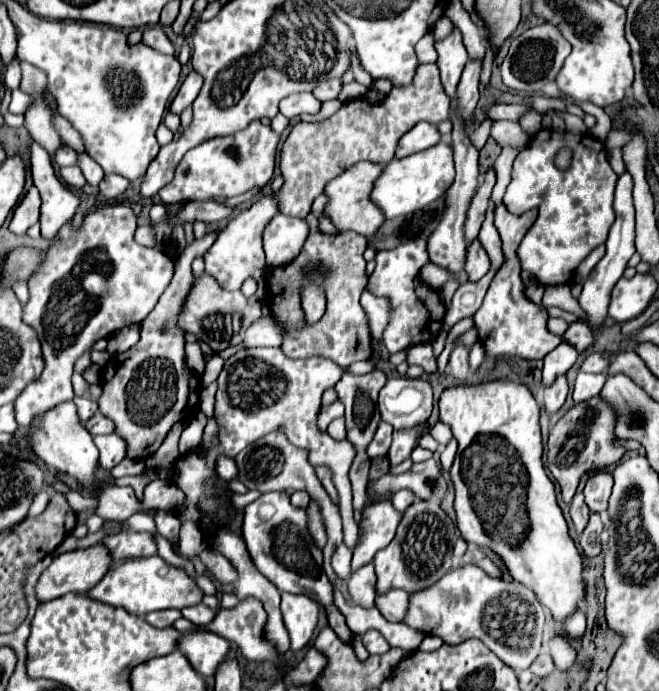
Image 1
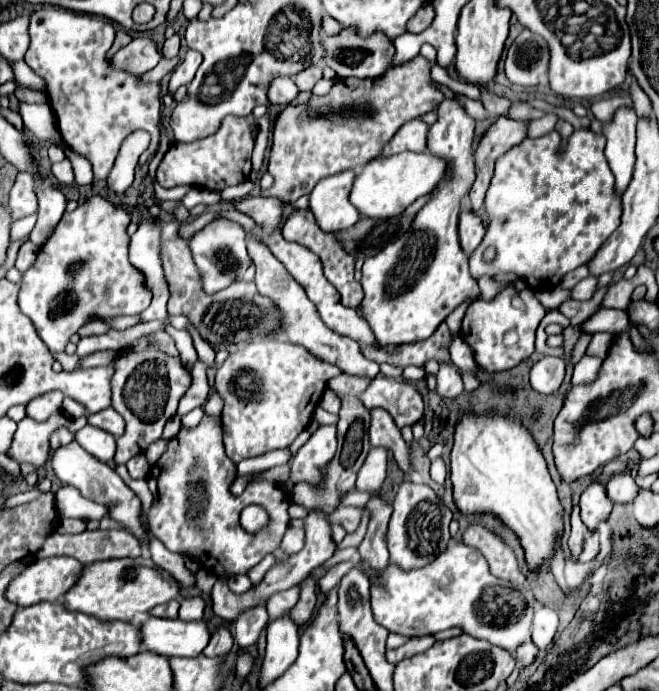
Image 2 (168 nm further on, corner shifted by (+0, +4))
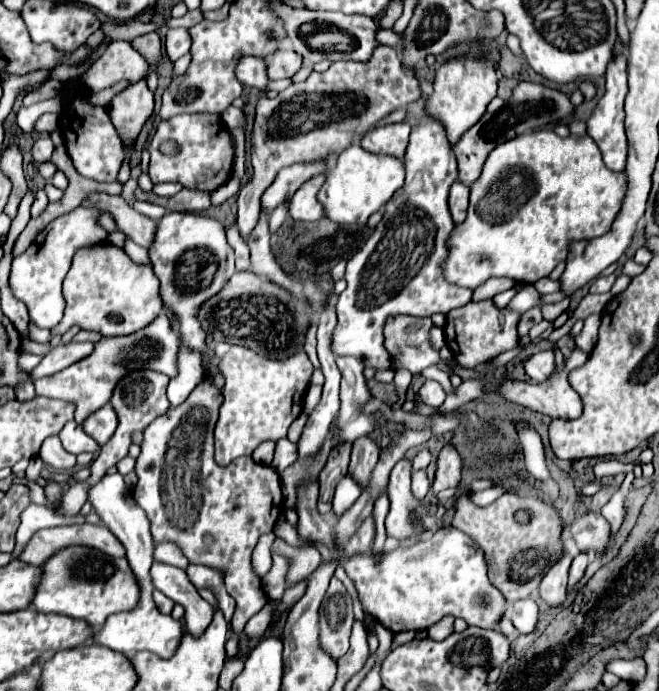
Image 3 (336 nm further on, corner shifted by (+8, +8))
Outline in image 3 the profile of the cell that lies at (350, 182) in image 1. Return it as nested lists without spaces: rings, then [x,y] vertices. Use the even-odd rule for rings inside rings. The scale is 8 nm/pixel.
[[[325,175],[311,177],[287,201],[287,205],[289,205],[289,217],[293,221],[317,221],[317,219],[323,217],[323,207],[317,201],[317,191],[321,189],[323,181],[325,181]]]

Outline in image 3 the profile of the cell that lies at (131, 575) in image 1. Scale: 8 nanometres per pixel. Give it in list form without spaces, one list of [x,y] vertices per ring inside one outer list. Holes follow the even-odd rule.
[[[77,545],[53,553],[53,557],[49,557],[41,569],[41,581],[31,601],[39,613],[57,613],[71,619],[83,619],[97,629],[109,615],[129,611],[139,601],[139,587],[125,557],[115,559],[97,549]]]

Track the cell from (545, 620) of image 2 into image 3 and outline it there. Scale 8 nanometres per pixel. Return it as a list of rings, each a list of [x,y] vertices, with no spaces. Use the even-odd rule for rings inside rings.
[[[517,601],[511,607],[511,621],[519,633],[531,633],[537,623],[537,603],[535,601]]]

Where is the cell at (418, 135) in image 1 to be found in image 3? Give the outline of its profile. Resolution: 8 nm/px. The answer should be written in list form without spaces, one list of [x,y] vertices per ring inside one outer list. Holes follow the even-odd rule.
[[[407,123],[379,125],[361,139],[361,147],[369,153],[383,153],[383,155],[401,159],[407,149],[409,131],[411,131],[411,127]]]

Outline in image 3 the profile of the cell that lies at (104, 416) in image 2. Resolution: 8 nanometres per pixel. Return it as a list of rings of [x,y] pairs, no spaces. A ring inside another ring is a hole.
[[[107,403],[105,407],[101,407],[99,411],[95,411],[85,423],[83,423],[85,433],[89,433],[89,437],[93,437],[99,445],[105,445],[111,435],[117,429],[117,415],[111,403]]]

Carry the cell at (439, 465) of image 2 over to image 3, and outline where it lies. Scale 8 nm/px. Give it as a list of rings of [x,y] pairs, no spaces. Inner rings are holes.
[[[417,471],[413,473],[413,485],[411,485],[411,491],[417,499],[423,499],[431,487],[430,479],[427,479],[427,473],[425,471]]]

